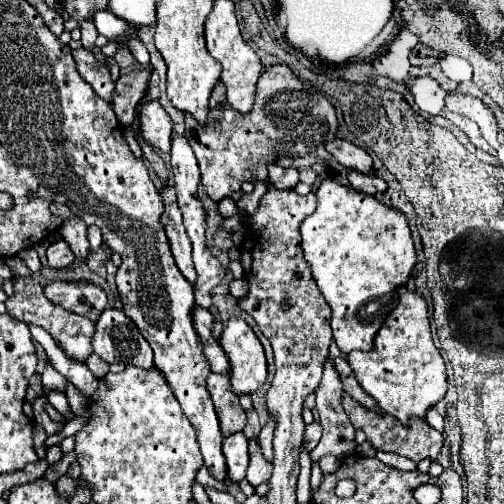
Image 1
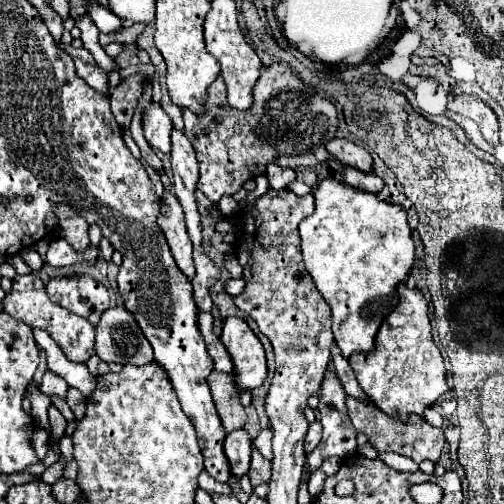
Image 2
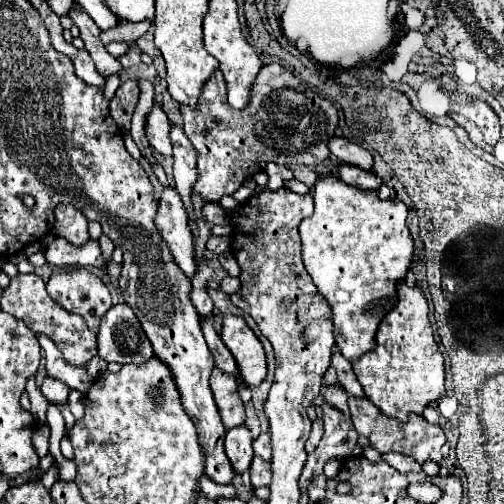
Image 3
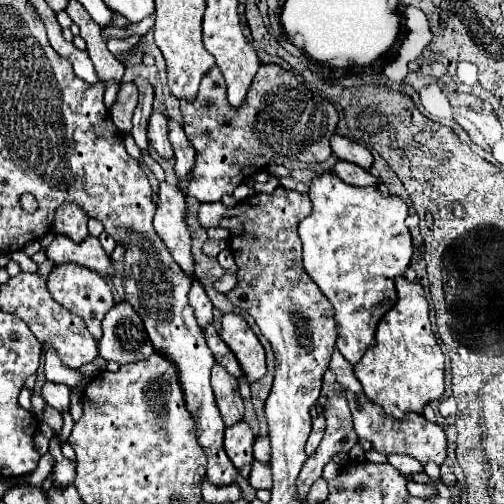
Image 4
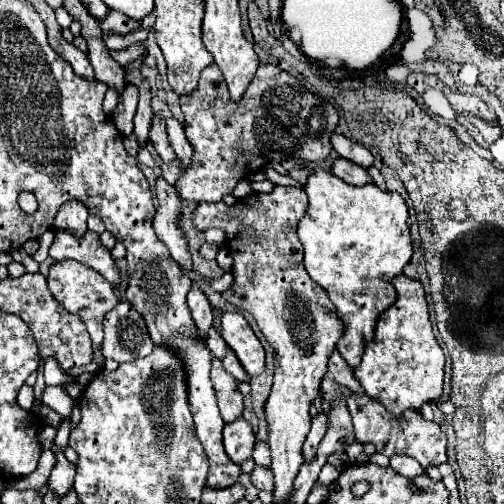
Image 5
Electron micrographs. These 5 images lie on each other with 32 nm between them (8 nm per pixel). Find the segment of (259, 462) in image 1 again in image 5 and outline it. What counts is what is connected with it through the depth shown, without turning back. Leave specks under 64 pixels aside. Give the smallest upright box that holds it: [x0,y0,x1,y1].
[252,466,274,492]

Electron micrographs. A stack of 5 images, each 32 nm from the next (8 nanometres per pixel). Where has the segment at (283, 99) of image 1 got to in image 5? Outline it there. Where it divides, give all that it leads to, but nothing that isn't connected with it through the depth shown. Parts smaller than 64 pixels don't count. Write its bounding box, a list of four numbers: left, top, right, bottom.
[176,62,338,202]

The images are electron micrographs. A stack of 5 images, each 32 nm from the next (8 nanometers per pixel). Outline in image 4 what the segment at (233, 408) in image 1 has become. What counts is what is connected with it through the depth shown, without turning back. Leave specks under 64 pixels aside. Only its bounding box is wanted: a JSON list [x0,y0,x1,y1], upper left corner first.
[212,362,244,426]

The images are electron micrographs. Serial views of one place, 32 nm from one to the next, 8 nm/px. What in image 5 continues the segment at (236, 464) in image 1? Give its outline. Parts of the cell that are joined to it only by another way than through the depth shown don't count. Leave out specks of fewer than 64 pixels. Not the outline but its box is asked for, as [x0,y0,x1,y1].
[222,416,256,464]

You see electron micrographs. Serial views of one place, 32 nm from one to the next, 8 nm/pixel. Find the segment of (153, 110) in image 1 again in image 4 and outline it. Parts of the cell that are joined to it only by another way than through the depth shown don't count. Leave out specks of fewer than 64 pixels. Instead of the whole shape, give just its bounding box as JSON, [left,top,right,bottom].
[148,112,174,160]

